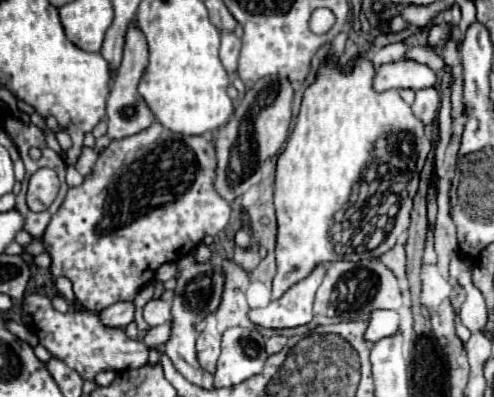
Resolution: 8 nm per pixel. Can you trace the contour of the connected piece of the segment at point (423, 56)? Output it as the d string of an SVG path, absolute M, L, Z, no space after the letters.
M422 47L408 48L402 58L426 64L431 69L442 69L445 67L445 63L441 57L435 52L428 51Z

